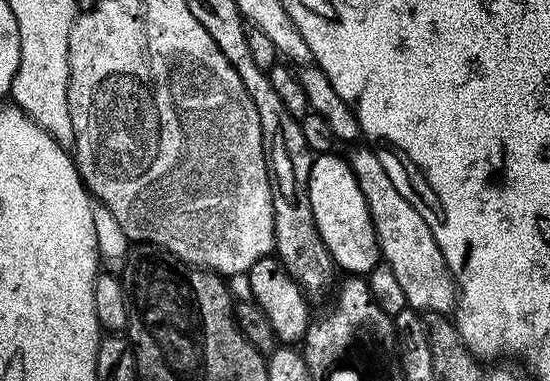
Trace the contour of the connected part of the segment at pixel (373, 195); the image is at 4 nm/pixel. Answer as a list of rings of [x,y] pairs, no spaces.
[[[367,147],[359,148],[349,156],[349,163],[369,206],[382,263],[387,264],[397,282],[401,282],[407,307],[414,308],[420,314],[450,313],[457,303],[457,285],[447,269],[441,246],[437,246],[433,230],[425,226],[425,218],[421,218],[421,214],[417,214],[417,210],[401,198],[401,190],[397,190],[389,174],[385,174],[385,166],[381,166],[381,158],[377,158],[374,147]]]

